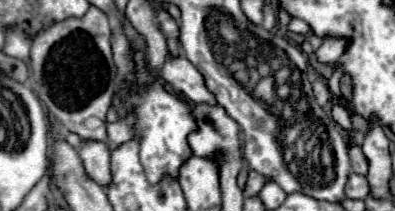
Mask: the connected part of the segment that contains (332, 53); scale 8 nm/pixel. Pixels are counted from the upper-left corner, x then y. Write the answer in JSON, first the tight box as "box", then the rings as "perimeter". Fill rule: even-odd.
{"box":[316,37,346,63],"perimeter":[[[324,37],[322,45],[316,49],[316,57],[322,63],[334,63],[340,59],[340,55],[346,51],[346,39],[336,37]]]}

